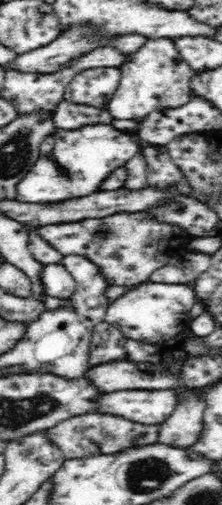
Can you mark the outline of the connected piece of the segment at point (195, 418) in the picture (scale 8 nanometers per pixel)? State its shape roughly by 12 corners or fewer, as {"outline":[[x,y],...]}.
{"outline":[[175,387],[178,403],[157,443],[190,447],[206,409],[201,392]]}

